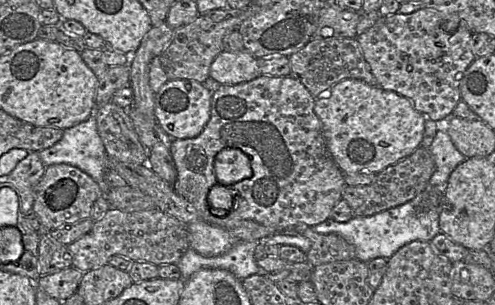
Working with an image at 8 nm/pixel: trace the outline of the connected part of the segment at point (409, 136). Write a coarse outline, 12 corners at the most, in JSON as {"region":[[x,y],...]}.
{"region":[[355,78],[315,98],[344,174],[421,146],[407,97]]}

